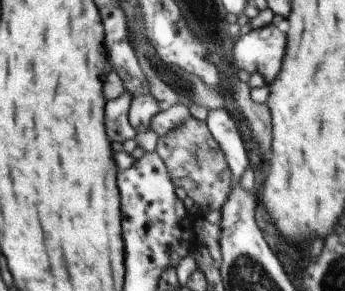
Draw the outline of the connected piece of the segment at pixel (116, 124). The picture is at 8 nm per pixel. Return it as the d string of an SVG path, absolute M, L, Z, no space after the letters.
M125 92L121 97L109 101L105 105L105 127L109 139L117 143L123 143L127 139L135 139L138 131L129 123L128 111L133 96Z

